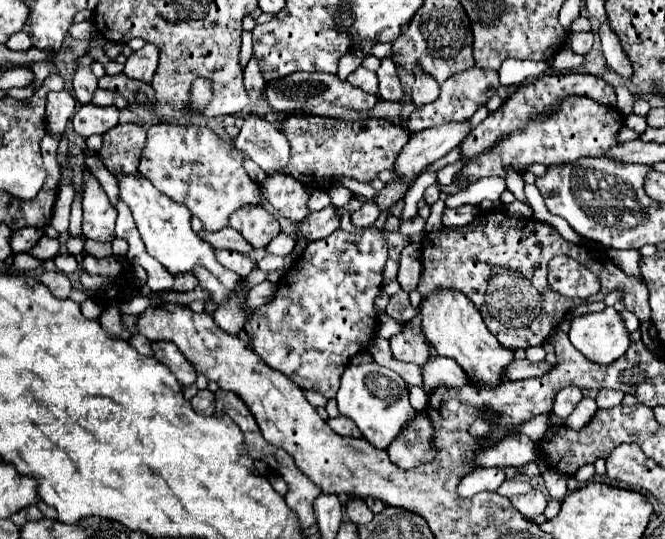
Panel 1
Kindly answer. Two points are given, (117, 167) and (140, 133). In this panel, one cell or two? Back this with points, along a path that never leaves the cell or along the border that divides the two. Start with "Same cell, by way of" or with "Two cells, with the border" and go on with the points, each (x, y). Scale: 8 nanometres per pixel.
Same cell, by way of (128, 144)

